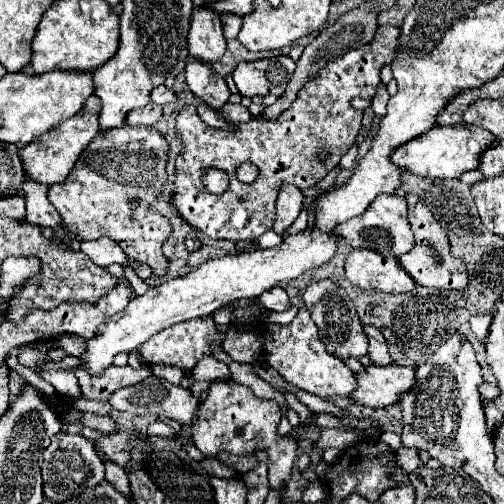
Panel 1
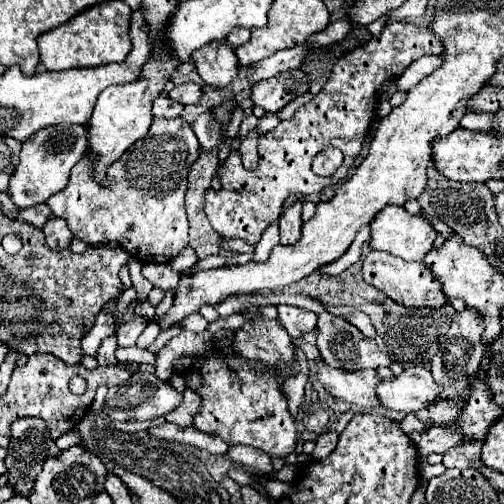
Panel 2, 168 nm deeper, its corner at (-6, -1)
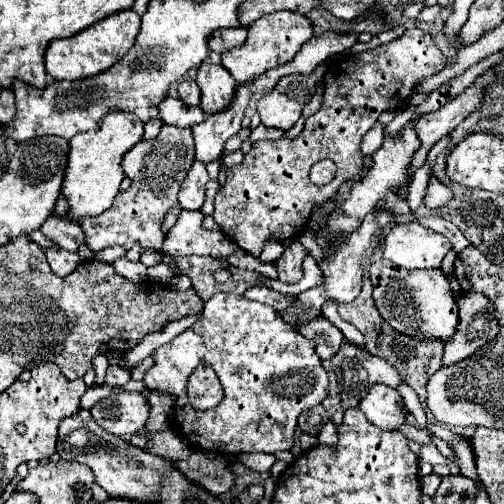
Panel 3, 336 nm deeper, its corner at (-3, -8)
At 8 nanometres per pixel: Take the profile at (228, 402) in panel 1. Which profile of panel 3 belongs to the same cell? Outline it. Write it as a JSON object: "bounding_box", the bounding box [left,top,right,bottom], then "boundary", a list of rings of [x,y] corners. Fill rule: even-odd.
{"bounding_box":[144,294,328,454],"boundary":[[[214,294],[206,304],[204,304],[204,312],[200,314],[198,322],[192,324],[186,332],[182,332],[180,336],[176,336],[170,344],[164,344],[160,346],[154,354],[154,366],[146,372],[144,376],[144,386],[148,390],[158,390],[158,392],[164,392],[164,394],[172,394],[176,398],[174,402],[174,422],[178,424],[178,430],[182,432],[182,436],[190,442],[190,446],[194,448],[200,448],[200,450],[210,450],[210,452],[218,452],[218,454],[242,454],[242,452],[266,452],[266,454],[274,454],[274,452],[280,452],[280,450],[290,450],[296,442],[296,418],[300,416],[300,412],[320,404],[326,396],[328,396],[328,374],[326,370],[322,368],[320,364],[320,358],[316,356],[316,350],[312,348],[312,342],[310,340],[304,340],[304,336],[300,336],[290,324],[286,324],[280,316],[280,312],[276,312],[274,308],[270,306],[264,306],[260,302],[252,302],[252,300],[246,300],[244,296],[234,296],[234,294]],[[200,360],[208,360],[214,368],[214,372],[218,374],[220,378],[220,384],[224,388],[224,400],[212,408],[212,410],[194,410],[188,400],[186,400],[186,384],[188,384],[188,376],[192,374],[192,370],[196,368],[196,364]]]}

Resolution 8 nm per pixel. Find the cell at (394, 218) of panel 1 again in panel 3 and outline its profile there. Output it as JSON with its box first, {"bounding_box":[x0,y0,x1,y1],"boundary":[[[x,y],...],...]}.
{"bounding_box":[384,220,452,268],"boundary":[[[416,220],[394,226],[384,242],[384,258],[392,260],[394,264],[398,264],[402,268],[440,268],[444,256],[450,250],[452,250],[452,244],[446,236],[442,236],[430,228],[424,228]]]}

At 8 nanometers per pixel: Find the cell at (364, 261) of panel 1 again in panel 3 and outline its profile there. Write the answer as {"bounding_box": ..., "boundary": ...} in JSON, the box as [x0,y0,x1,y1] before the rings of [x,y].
{"bounding_box":[370,260,458,342],"boundary":[[[376,260],[370,266],[370,280],[374,284],[374,302],[380,316],[400,334],[422,340],[448,342],[456,334],[458,304],[454,300],[446,274],[438,270],[404,270],[390,260]]]}

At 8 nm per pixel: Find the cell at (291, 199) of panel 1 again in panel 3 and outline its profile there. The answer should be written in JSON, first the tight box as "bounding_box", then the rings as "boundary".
{"bounding_box":[276,240,308,284],"boundary":[[[298,240],[284,242],[284,254],[276,262],[278,268],[278,280],[296,284],[302,280],[302,258],[308,254],[308,250]]]}

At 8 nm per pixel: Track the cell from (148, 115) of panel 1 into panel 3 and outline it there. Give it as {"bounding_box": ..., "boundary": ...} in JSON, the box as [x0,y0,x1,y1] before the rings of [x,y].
{"bounding_box":[160,98,206,128],"boundary":[[[166,98],[160,102],[160,118],[164,124],[172,124],[178,128],[192,128],[200,124],[206,116],[200,106],[188,106],[180,98]]]}

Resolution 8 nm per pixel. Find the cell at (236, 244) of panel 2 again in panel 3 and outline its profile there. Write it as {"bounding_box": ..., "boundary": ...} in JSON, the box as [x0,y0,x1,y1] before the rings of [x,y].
{"bounding_box":[162,210,238,258],"boundary":[[[182,210],[176,224],[168,230],[164,238],[162,252],[168,256],[212,256],[212,258],[228,258],[238,246],[228,240],[220,230],[210,232],[202,226],[202,212],[186,212]]]}

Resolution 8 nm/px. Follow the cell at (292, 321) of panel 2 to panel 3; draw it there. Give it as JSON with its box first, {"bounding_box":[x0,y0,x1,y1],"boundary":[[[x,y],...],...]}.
{"bounding_box":[296,318,346,360],"boundary":[[[316,318],[296,330],[304,338],[310,338],[316,342],[316,354],[322,360],[330,360],[340,350],[340,346],[346,342],[344,334],[334,324],[330,324],[326,318]]]}

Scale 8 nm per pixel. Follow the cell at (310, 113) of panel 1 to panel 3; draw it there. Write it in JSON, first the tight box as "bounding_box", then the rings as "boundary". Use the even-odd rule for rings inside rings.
{"bounding_box":[214,28,448,258],"boundary":[[[408,28],[400,38],[392,40],[388,44],[382,44],[374,50],[360,52],[360,54],[354,54],[350,58],[330,64],[328,72],[324,74],[322,106],[316,114],[306,118],[306,126],[304,126],[302,134],[294,140],[280,138],[280,140],[254,142],[250,152],[244,156],[244,162],[240,166],[228,170],[226,184],[218,190],[216,200],[214,200],[214,206],[216,206],[214,220],[220,226],[220,230],[232,242],[236,242],[242,250],[250,252],[256,258],[260,256],[264,244],[270,240],[284,242],[284,240],[298,238],[304,232],[304,226],[306,226],[306,220],[310,218],[312,208],[336,198],[338,188],[344,182],[354,180],[362,174],[364,156],[360,152],[360,142],[362,142],[362,136],[376,124],[378,116],[386,110],[406,108],[416,84],[420,84],[420,80],[440,72],[446,64],[448,64],[448,60],[440,52],[440,48],[434,44],[432,36],[420,28]],[[322,158],[330,158],[336,162],[336,166],[338,166],[336,180],[332,180],[326,186],[314,186],[308,178],[308,172],[312,168],[312,162],[318,162]]]}

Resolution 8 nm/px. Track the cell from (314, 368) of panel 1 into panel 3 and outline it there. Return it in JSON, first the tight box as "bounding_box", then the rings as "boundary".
{"bounding_box":[360,384,406,430],"boundary":[[[376,384],[370,388],[368,396],[360,402],[360,410],[366,418],[382,430],[398,430],[406,424],[404,402],[398,390],[392,390],[384,384]]]}

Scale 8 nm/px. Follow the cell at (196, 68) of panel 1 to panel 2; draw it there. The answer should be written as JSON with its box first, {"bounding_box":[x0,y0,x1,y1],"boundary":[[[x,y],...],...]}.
{"bounding_box":[193,109,221,149],"boundary":[[[207,109],[205,113],[199,115],[199,119],[193,123],[193,131],[195,131],[203,149],[215,147],[221,139],[219,125],[215,125],[215,121],[211,121],[211,109]]]}

